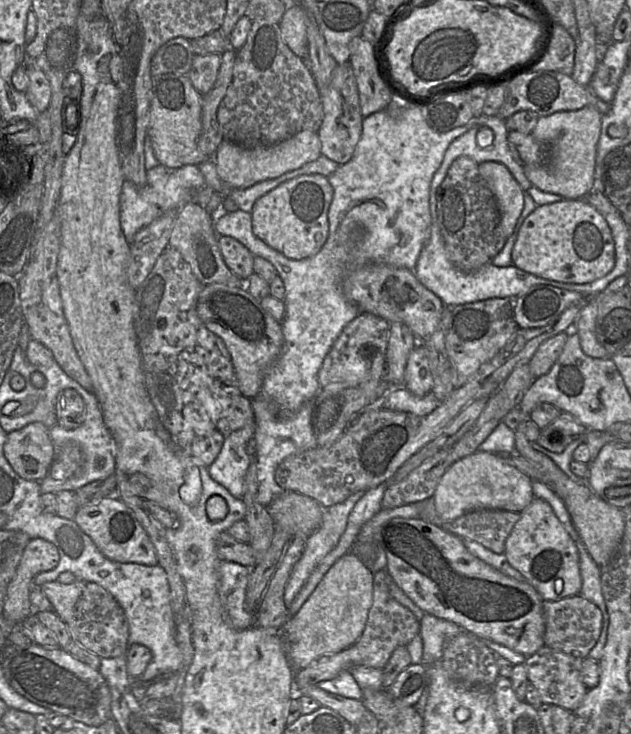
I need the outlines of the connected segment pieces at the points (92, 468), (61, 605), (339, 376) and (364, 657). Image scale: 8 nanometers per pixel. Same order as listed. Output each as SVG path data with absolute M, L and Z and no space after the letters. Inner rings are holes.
M79 388L79 391L81 391L83 396L82 399L85 404L85 420L83 424L72 430L65 429L56 424L49 428L49 435L55 447L61 446L66 442L74 442L80 447L85 459L83 471L80 475L75 475L66 480L56 480L47 475L40 481L37 481L40 485L41 494L57 494L64 490L76 491L91 482L105 479L115 473L116 445L109 430L104 424L98 400L93 392L89 392L85 388ZM98 458L103 458L105 461L101 468L98 468L96 465L96 460Z
M76 579L70 584L61 584L55 580L46 582L37 588L39 588L50 601L52 611L66 623L71 620L74 606L86 583L88 582Z
M360 313L345 326L318 372L321 387L331 383L358 386L368 380L381 380L385 377L386 349L389 337L389 322L370 313Z
M386 569L375 572L373 579L373 602L368 612L365 629L359 640L341 652L323 655L310 666L297 670L294 674L295 693L298 694L308 686L317 685L320 681L331 680L340 672L355 666L383 669L397 647L407 646L416 635L419 635L420 620L391 596L388 587L391 578Z

